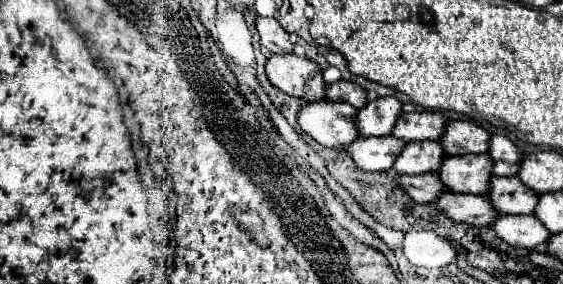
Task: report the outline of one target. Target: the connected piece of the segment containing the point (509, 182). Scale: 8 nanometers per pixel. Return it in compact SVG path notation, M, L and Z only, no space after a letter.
M492 176L486 198L500 214L532 214L538 202L538 194L530 192L530 188L526 188L520 178L516 180L516 176Z

